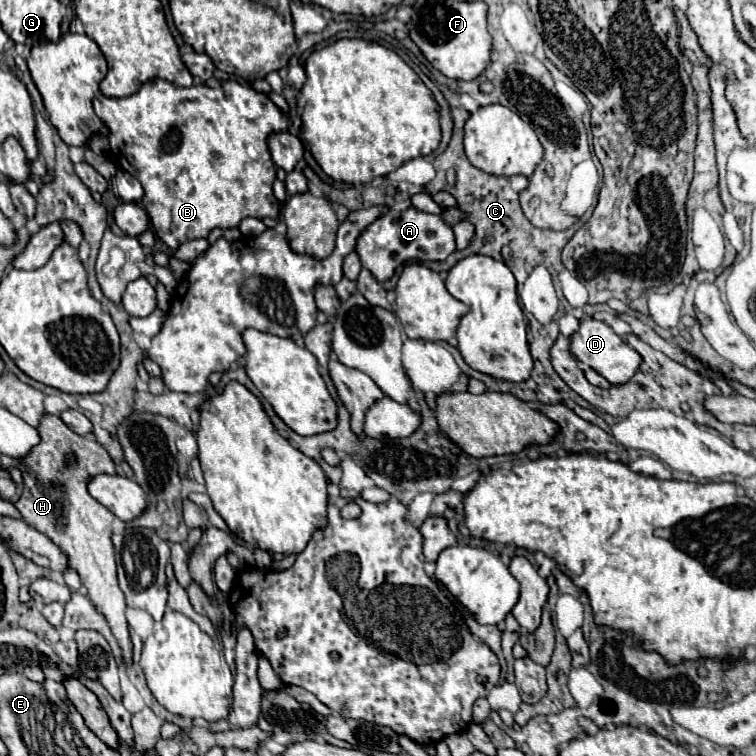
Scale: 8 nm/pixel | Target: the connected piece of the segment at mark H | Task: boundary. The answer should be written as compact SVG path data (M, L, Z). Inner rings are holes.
M44 415L40 421L38 433L42 437L40 445L36 445L28 457L24 457L22 465L18 465L24 473L24 493L16 503L24 523L34 527L36 531L44 533L52 539L54 545L66 555L70 567L80 575L82 585L88 591L88 599L94 603L96 611L104 615L108 621L120 649L124 655L126 665L132 663L132 639L128 633L126 621L126 599L118 587L116 577L116 555L112 547L112 513L100 505L88 493L88 479L94 479L100 473L116 475L118 467L110 459L108 451L100 447L94 439L76 435L66 423L56 415ZM66 453L76 455L74 465L66 465Z

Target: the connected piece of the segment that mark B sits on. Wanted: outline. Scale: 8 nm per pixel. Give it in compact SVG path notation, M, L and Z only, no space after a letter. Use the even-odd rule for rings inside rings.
M152 79L152 81L144 83L138 93L128 95L128 97L114 99L114 97L104 97L102 93L98 93L94 97L94 111L110 129L110 137L108 137L110 139L110 155L118 159L118 165L122 169L132 173L142 183L142 187L144 187L144 209L150 215L156 237L160 237L172 251L190 239L208 237L208 233L216 227L232 229L232 227L238 227L238 223L246 217L256 217L256 219L272 217L272 219L276 219L280 215L280 201L274 197L274 191L272 191L272 183L276 179L276 165L274 165L270 151L268 151L268 137L270 137L270 133L288 131L288 115L284 115L264 93L258 93L252 87L244 87L238 81L224 81L222 87L212 89L208 85L178 87L178 85L168 83L164 79Z

